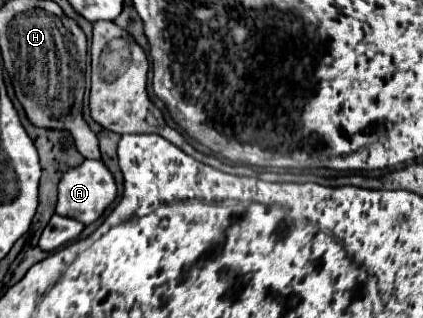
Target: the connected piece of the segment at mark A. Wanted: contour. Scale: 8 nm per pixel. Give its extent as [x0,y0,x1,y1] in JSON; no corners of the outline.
[57,161,117,225]

